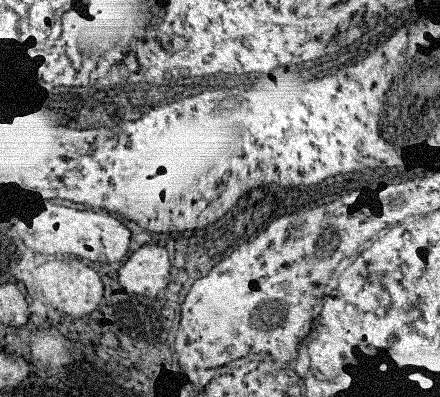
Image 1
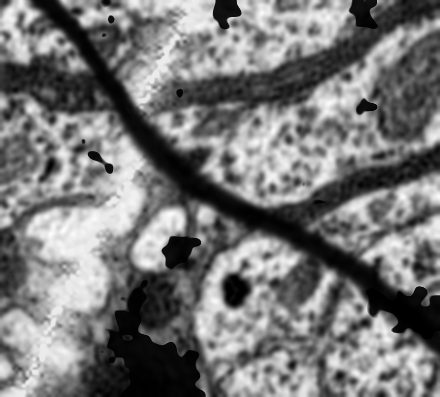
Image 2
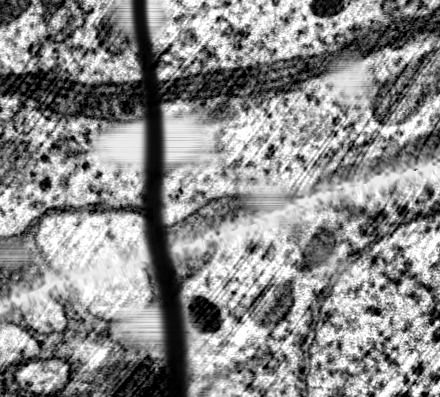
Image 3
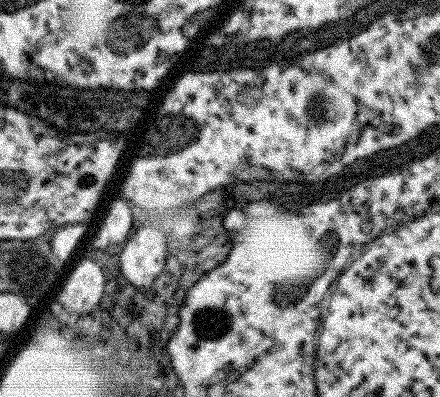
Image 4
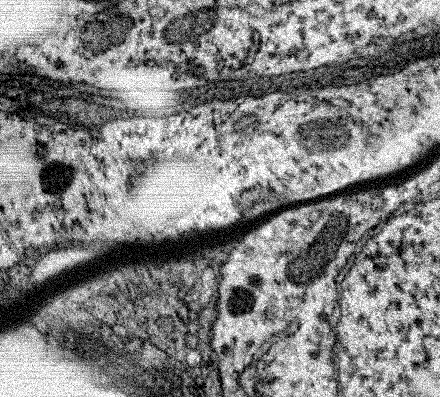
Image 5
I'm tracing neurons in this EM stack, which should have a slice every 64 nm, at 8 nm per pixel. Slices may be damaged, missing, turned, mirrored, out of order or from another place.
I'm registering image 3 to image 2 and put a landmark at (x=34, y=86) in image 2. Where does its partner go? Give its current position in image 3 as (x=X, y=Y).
(x=36, y=96)

